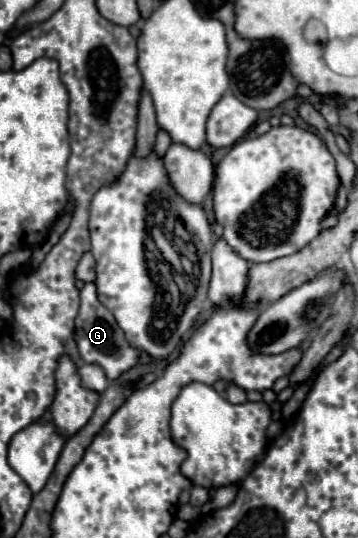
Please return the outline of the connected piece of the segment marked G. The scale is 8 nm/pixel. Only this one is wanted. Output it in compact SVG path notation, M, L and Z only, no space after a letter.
M85 283L85 287L81 289L81 309L75 319L75 343L77 343L81 359L85 363L101 365L109 381L115 381L123 371L131 369L139 359L139 353L131 349L123 331L115 323L115 317L111 315L111 311L107 311L99 303L97 293L95 293L95 283Z

